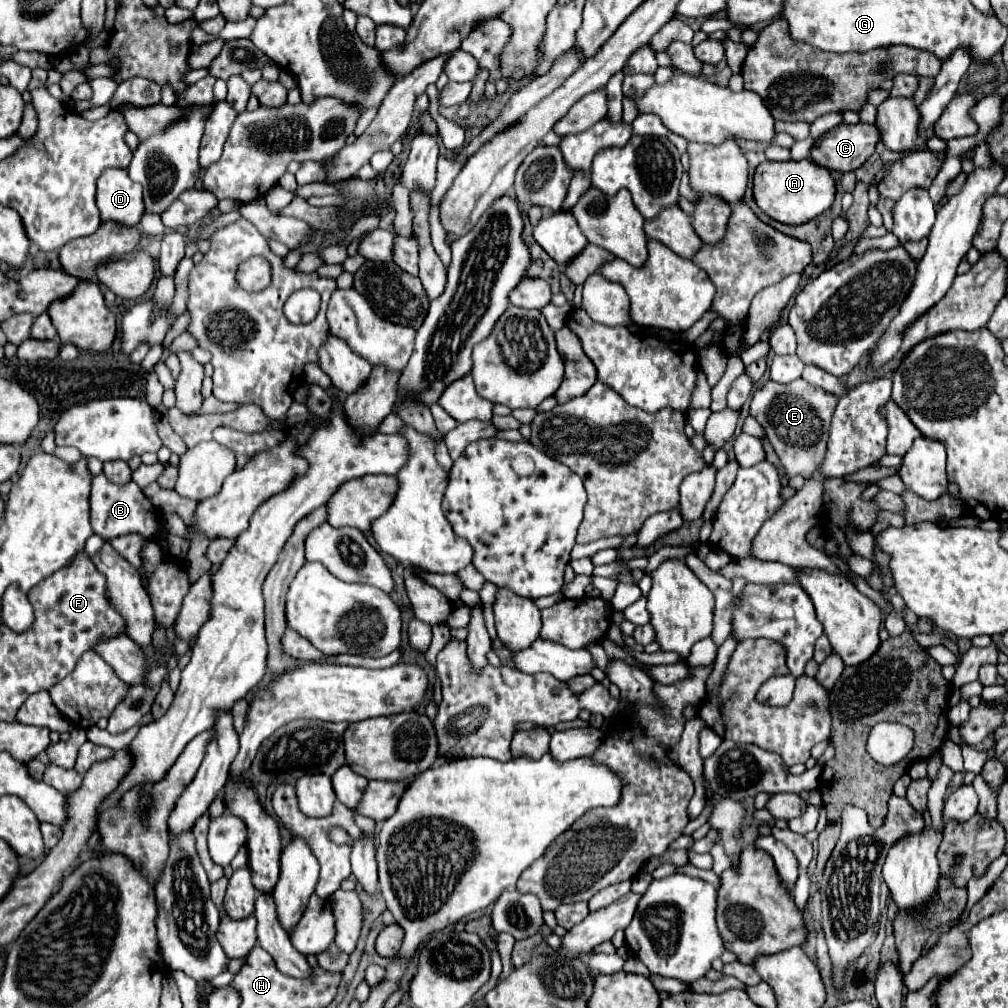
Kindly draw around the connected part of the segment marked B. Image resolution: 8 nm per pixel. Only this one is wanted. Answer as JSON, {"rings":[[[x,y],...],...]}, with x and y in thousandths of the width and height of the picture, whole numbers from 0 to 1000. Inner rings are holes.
{"rings":[[[103,469],[91,475],[91,493],[89,493],[89,519],[93,529],[101,535],[113,535],[127,529],[139,529],[143,537],[151,535],[157,529],[157,509],[143,493],[141,485],[129,477],[125,481],[115,481],[105,475]]]}

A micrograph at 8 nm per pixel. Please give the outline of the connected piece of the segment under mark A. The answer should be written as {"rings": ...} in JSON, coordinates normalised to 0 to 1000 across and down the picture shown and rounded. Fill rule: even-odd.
{"rings":[[[758,160],[748,172],[748,195],[752,205],[768,219],[780,223],[796,223],[812,215],[827,201],[829,182],[817,166],[798,160]]]}

